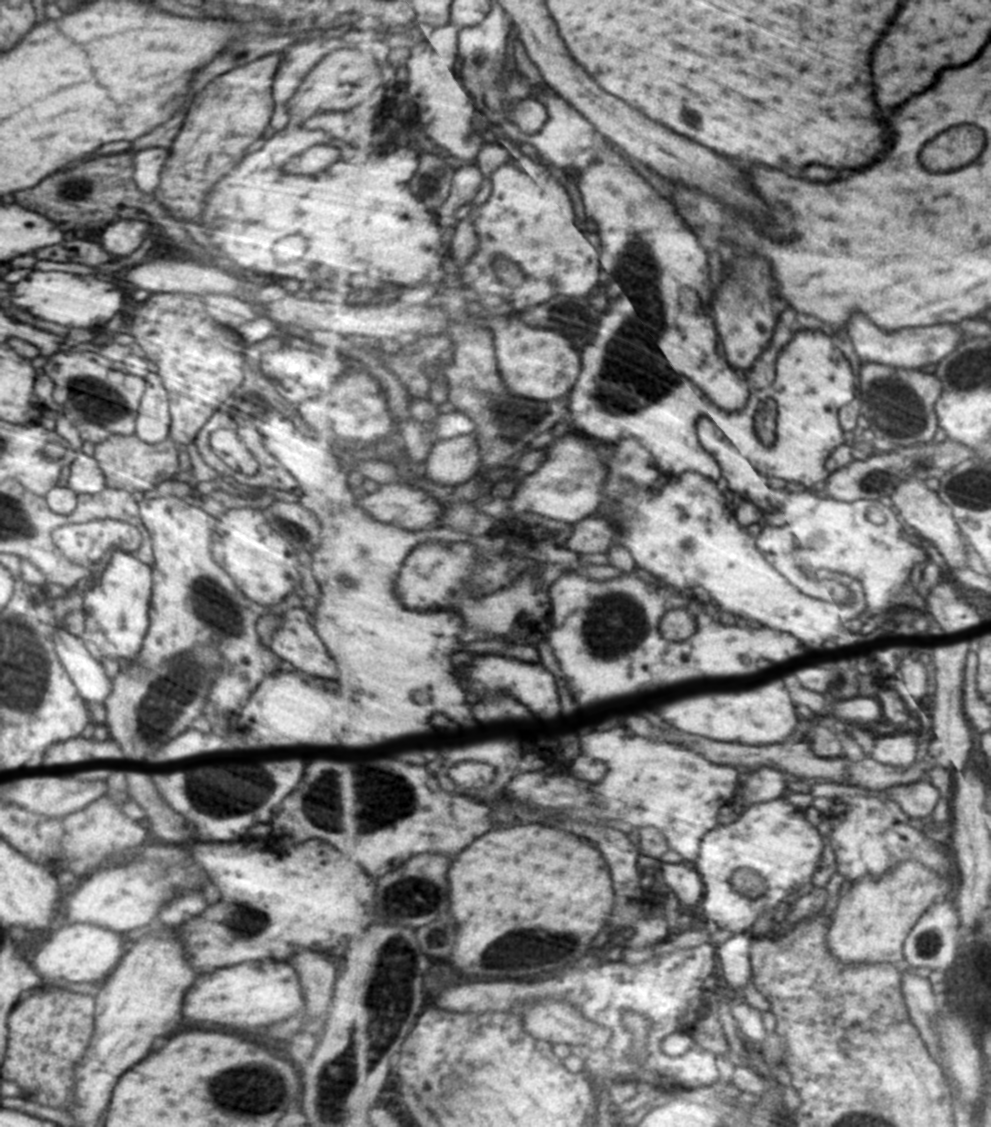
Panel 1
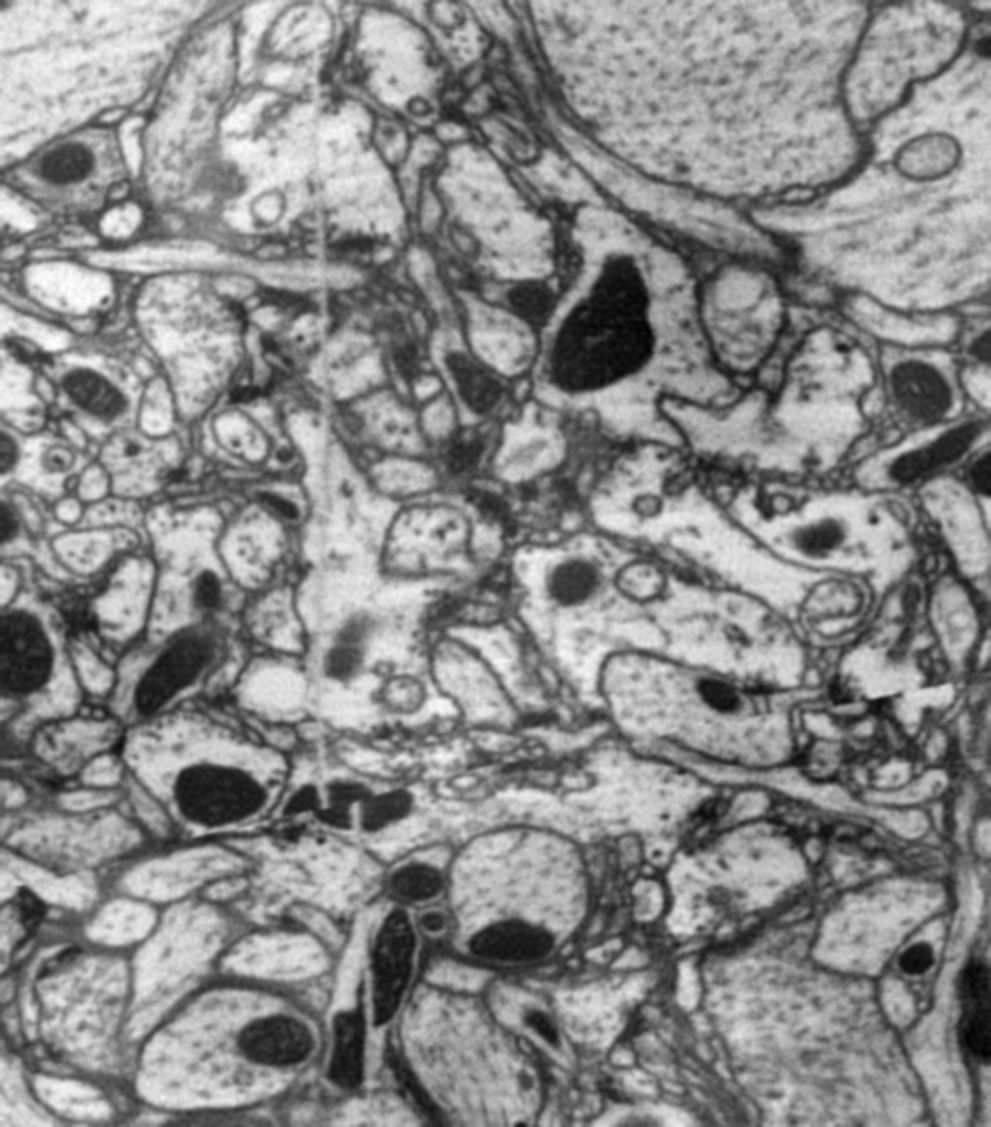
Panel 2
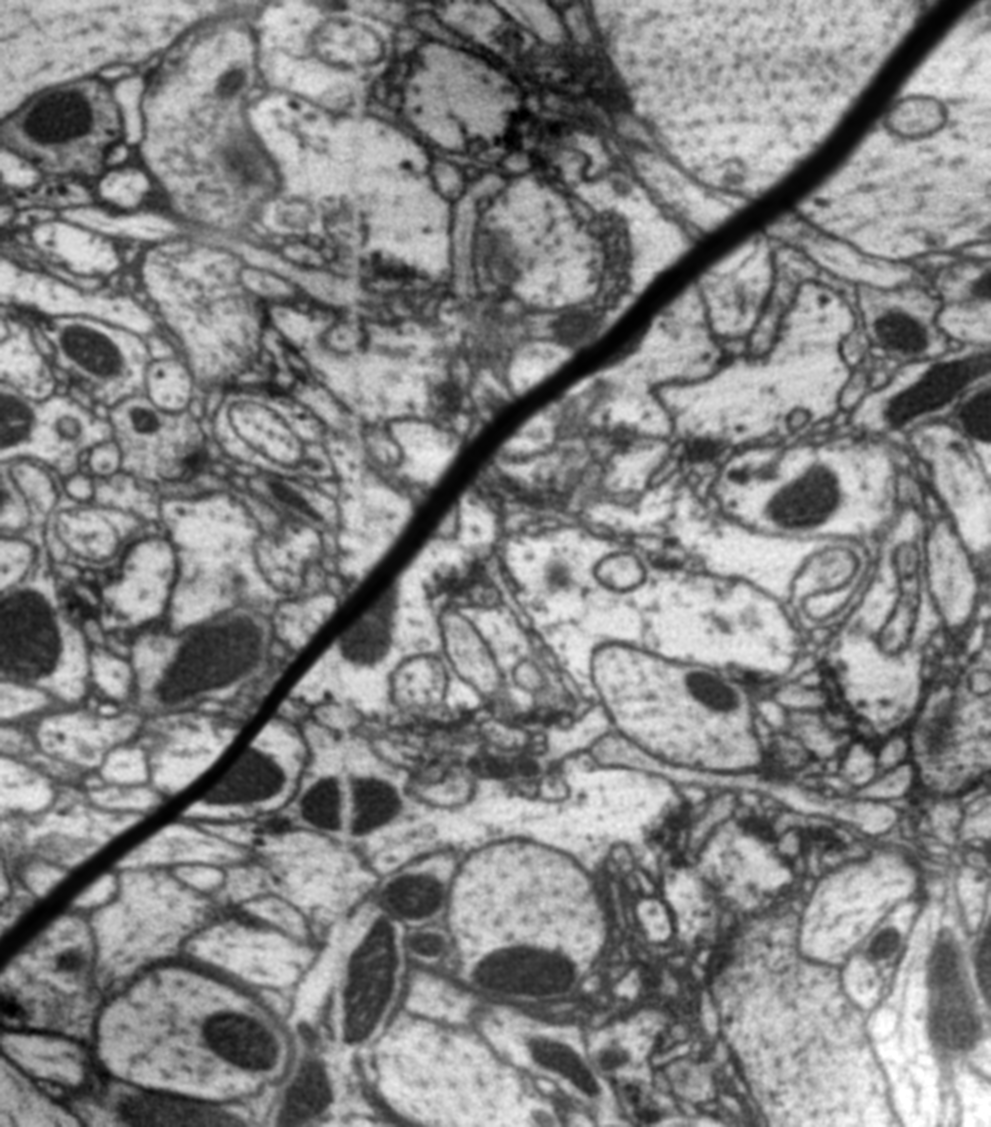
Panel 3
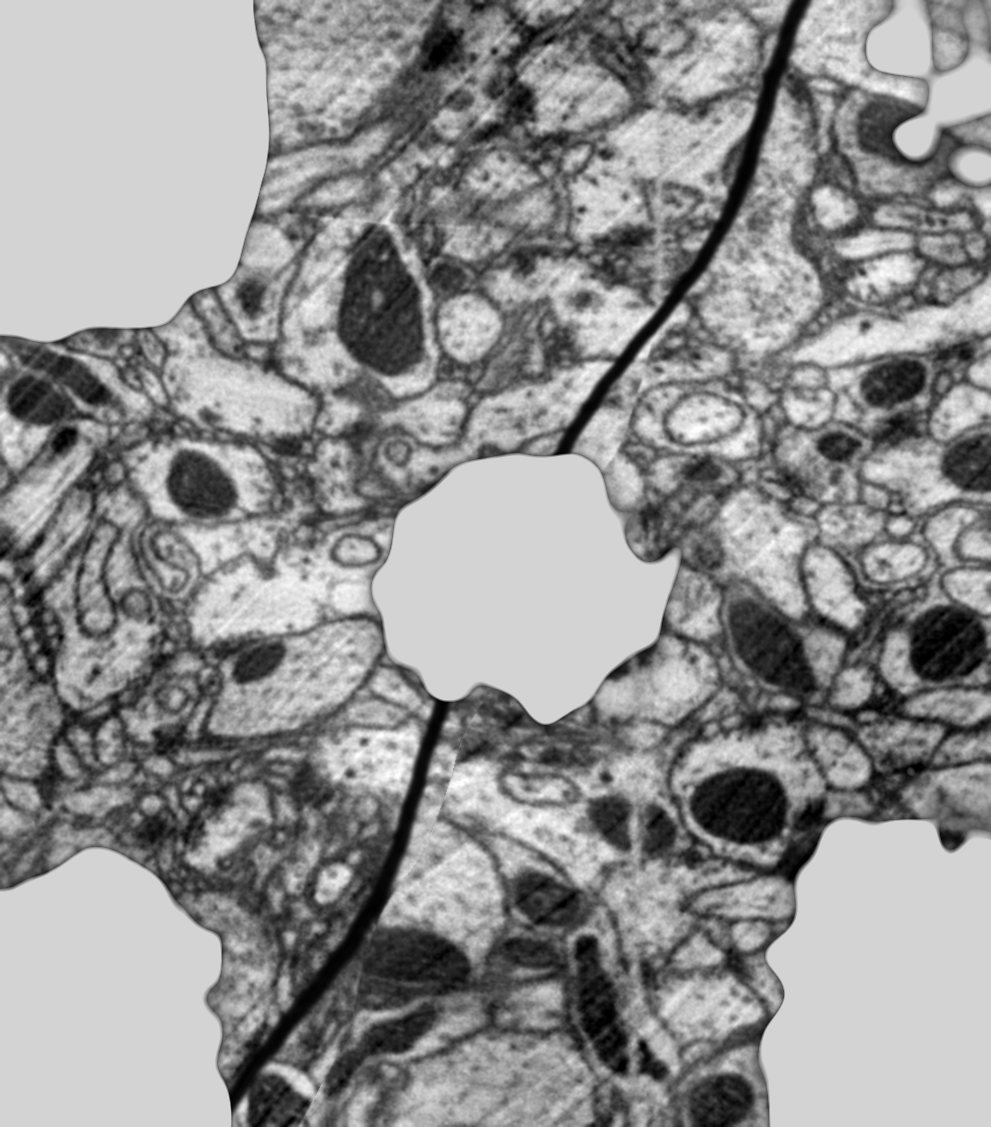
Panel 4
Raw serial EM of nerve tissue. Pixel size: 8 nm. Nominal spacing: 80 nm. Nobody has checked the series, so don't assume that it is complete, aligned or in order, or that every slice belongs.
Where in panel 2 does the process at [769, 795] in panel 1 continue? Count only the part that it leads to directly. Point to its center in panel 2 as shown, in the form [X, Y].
[749, 805]

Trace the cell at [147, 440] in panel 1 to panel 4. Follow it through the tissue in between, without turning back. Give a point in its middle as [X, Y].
[808, 409]

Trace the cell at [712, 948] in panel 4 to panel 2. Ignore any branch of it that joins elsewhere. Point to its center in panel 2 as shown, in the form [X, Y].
[333, 934]

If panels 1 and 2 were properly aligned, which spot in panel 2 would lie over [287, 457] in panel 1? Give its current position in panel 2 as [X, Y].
[292, 433]

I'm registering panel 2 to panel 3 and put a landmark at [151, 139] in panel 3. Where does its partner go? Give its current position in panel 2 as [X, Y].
[147, 172]

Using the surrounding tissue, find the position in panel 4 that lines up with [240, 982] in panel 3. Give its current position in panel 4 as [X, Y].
[724, 1043]

